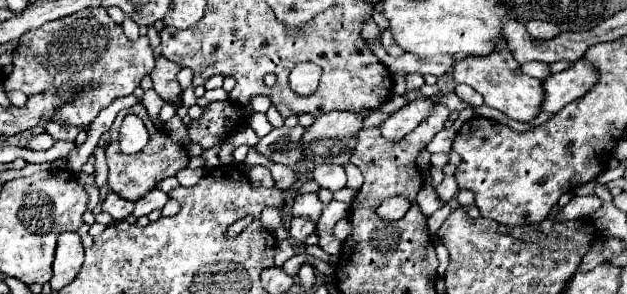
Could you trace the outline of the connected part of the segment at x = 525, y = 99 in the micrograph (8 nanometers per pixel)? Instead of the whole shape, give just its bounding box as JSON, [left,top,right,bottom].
[453,41,545,123]

